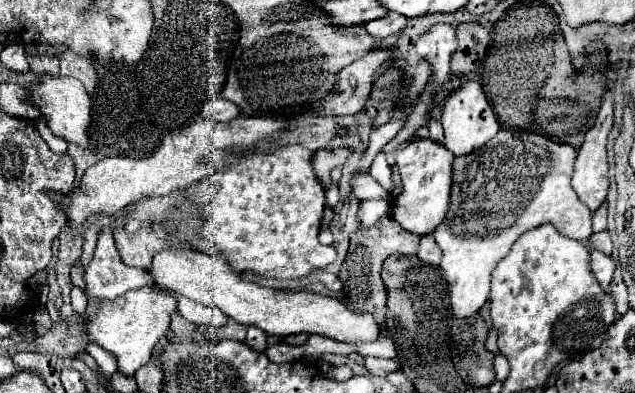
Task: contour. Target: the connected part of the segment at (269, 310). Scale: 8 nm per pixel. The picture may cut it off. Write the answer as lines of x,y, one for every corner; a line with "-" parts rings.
164,250
160,254
154,256
152,268
148,270
150,276
154,278
154,282
158,286
166,286
176,290
178,294
184,294
186,298
200,302
204,306
216,306
220,308
224,314
228,314
234,322
238,324
246,324
246,326
256,326
260,330
264,330
270,336
290,336
290,334
320,334
338,342
350,342
350,344
360,344
360,342
372,342
380,338
380,330
378,324
374,322
374,318
370,314
362,316
362,314
354,314
350,312
338,298
326,296
326,294
316,294
316,292
308,292
308,290
274,290
274,288
264,288
258,286
254,282
246,282
242,272
232,270
222,258
214,258
206,252
198,252
198,250

